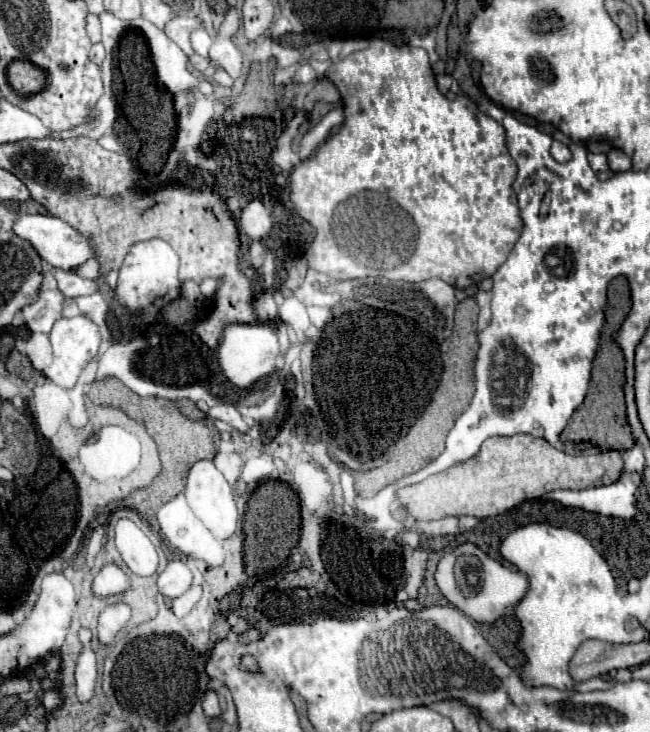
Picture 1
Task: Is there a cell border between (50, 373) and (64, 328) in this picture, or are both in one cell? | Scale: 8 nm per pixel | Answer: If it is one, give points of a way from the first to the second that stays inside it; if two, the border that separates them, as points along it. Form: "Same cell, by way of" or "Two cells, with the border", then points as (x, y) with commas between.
Same cell, by way of (59, 364)

